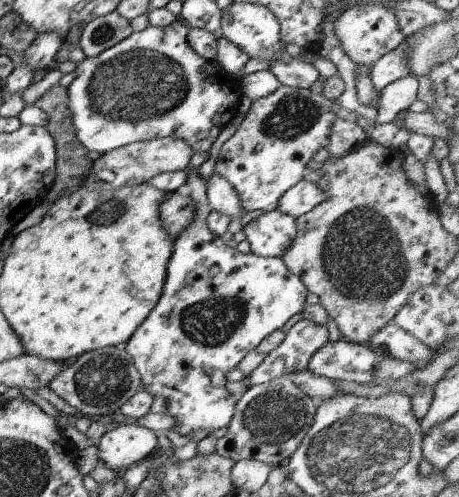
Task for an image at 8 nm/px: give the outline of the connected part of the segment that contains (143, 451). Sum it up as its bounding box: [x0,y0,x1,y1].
[98,424,157,471]

